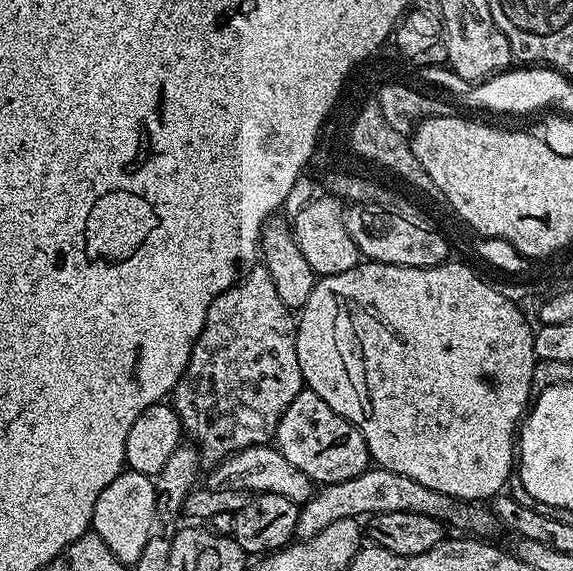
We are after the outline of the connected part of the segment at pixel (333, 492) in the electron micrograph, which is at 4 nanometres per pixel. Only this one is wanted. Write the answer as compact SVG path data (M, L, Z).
M370 467L354 479L346 479L342 483L317 488L311 499L300 506L295 536L300 541L308 541L314 535L326 531L330 523L338 523L338 519L347 517L364 519L371 514L386 511L414 511L414 515L437 517L444 522L445 526L452 528L453 525L454 528L464 532L461 534L471 534L476 539L488 535L484 533L492 533L498 529L498 522L491 508L483 504L459 501L456 497L430 491L430 487L417 483L415 479L409 479L407 475L398 475L389 469Z

